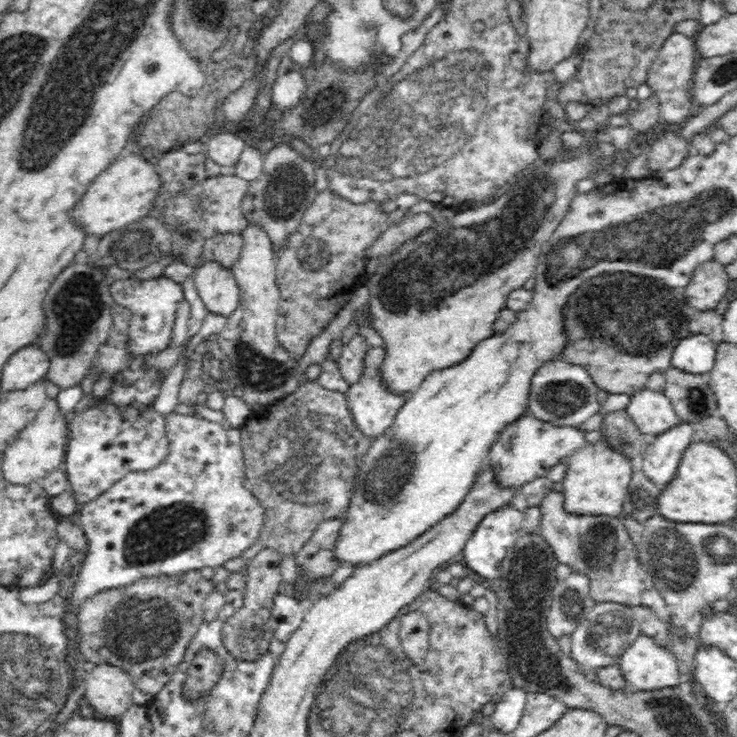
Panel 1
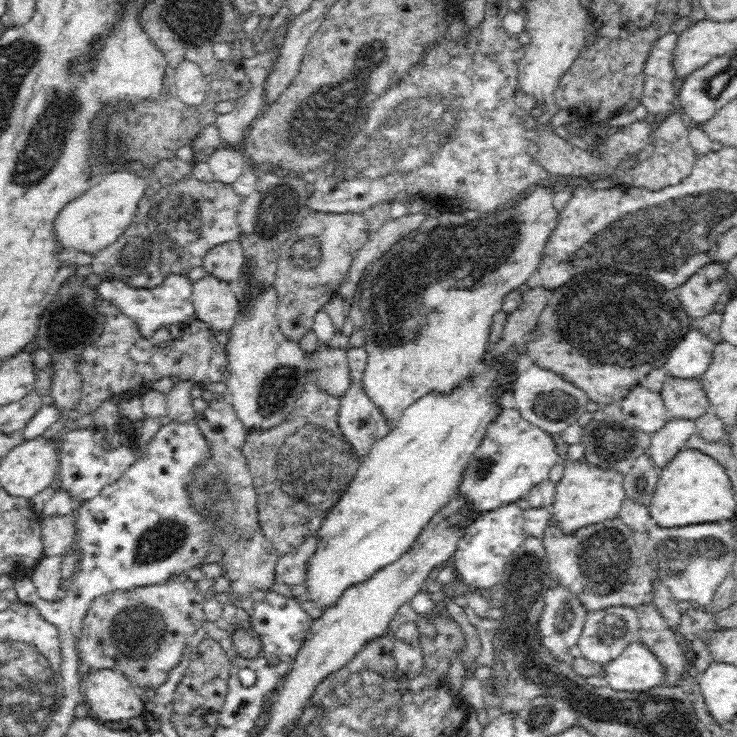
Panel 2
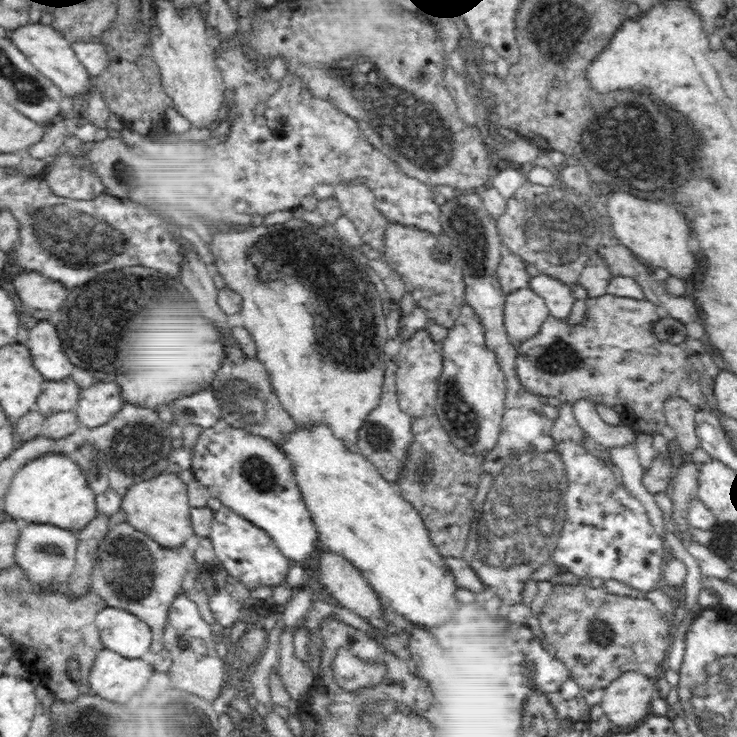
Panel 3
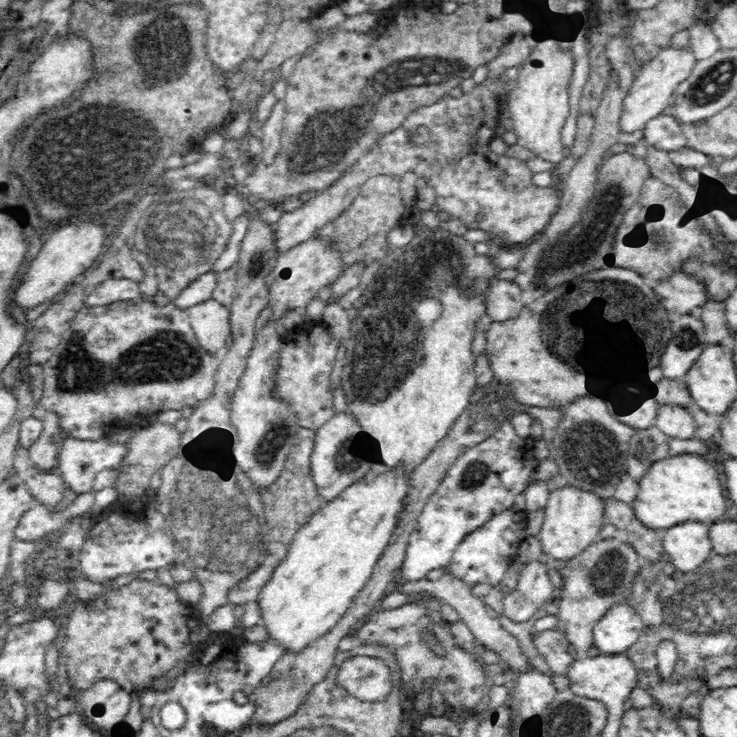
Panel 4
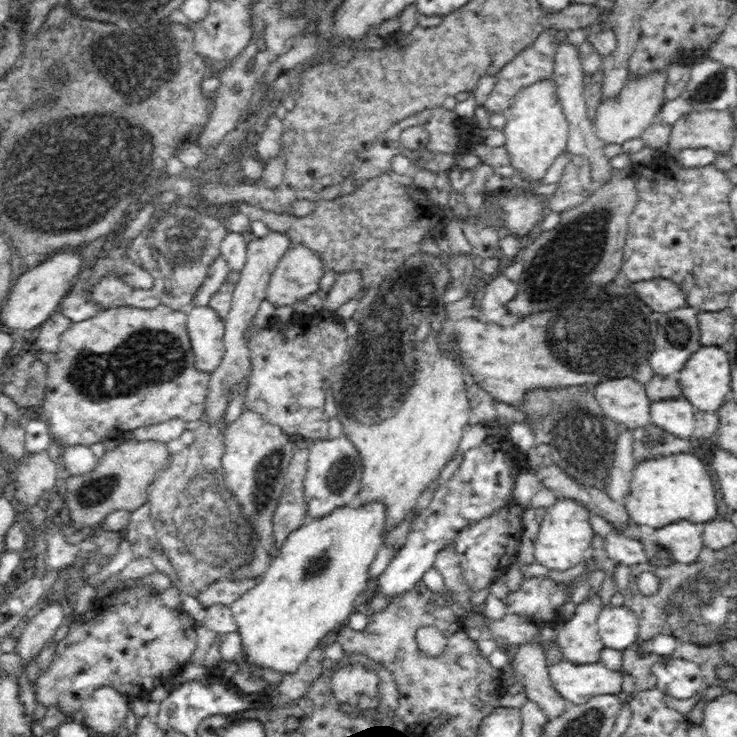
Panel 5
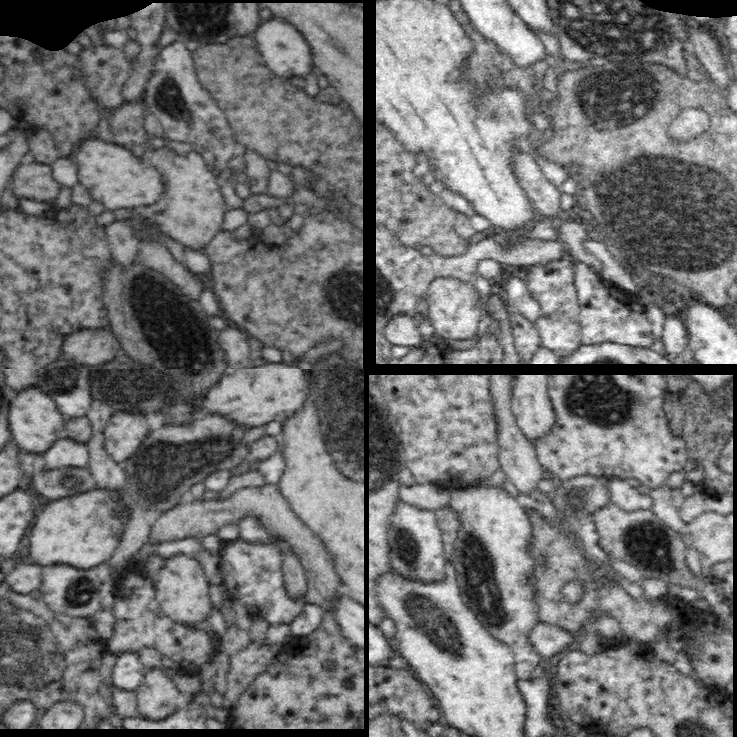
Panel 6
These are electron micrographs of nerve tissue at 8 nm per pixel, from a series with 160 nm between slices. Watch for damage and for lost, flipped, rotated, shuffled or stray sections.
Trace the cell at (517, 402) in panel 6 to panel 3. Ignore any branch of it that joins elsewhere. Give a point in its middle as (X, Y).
(524, 312)

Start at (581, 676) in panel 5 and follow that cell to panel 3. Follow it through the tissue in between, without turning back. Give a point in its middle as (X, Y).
(116, 679)

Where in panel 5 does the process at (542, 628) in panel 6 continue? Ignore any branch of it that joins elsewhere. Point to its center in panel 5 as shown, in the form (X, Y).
(227, 592)

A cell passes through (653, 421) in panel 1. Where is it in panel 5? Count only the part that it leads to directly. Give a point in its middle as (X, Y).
(625, 401)

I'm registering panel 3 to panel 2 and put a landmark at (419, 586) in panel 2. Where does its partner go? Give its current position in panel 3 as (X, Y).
(317, 586)

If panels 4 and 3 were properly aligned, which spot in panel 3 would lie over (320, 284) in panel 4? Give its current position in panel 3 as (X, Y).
(416, 284)

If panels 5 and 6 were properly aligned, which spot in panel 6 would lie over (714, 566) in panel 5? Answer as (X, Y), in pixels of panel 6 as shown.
(25, 611)

